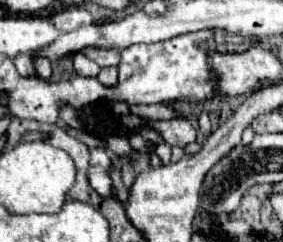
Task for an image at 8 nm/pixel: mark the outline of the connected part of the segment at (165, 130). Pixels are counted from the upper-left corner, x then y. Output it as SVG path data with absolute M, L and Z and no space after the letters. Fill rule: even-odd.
M169 119L169 121L149 121L169 145L185 147L195 141L197 129L187 119Z

